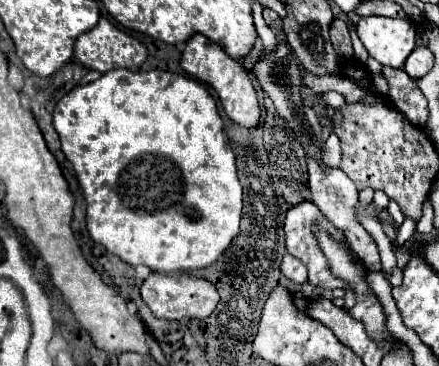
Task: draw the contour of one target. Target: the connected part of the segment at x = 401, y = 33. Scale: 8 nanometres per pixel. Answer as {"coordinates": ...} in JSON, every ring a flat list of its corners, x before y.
{"coordinates":[[361,17,355,29,367,53,387,67,403,67,415,47,417,31,409,19]]}

